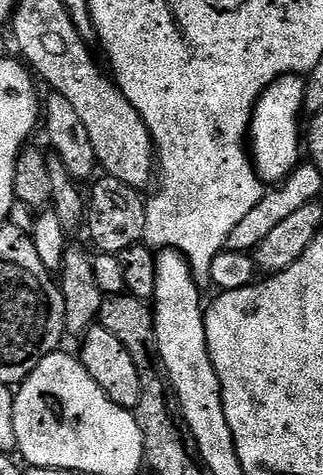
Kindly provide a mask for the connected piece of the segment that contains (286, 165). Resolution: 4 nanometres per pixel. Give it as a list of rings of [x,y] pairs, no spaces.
[[[288,76],[274,82],[255,106],[249,131],[249,153],[255,164],[255,171],[267,184],[283,184],[300,165],[301,130],[299,117],[305,114],[307,87],[299,76]]]

